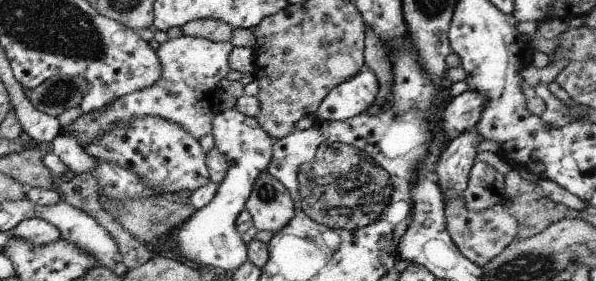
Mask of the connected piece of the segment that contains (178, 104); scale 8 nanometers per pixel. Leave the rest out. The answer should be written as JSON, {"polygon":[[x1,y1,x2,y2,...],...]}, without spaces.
{"polygon":[[180,36,175,39,168,39,159,44,157,50,154,51,156,59,161,65,161,73,159,79,149,85,147,89,140,89,127,95,118,97,111,105,104,105,101,111,93,111,87,115,81,114,79,119,75,119,73,123,69,123,69,127,62,127,61,131,71,131,75,133,75,141,83,147,87,145,87,141,95,141,95,137,101,137,103,133,107,133,107,129,111,129,111,125,117,125,119,121,129,121,131,117,139,117,143,115,151,115,151,117,163,117,165,121,175,121,181,129,185,129,187,133,191,133,195,139,207,135,211,131,211,119,217,111,219,111,219,81,227,75,229,71,229,63,227,57,233,46,227,42,215,42,203,39,201,37]]}

